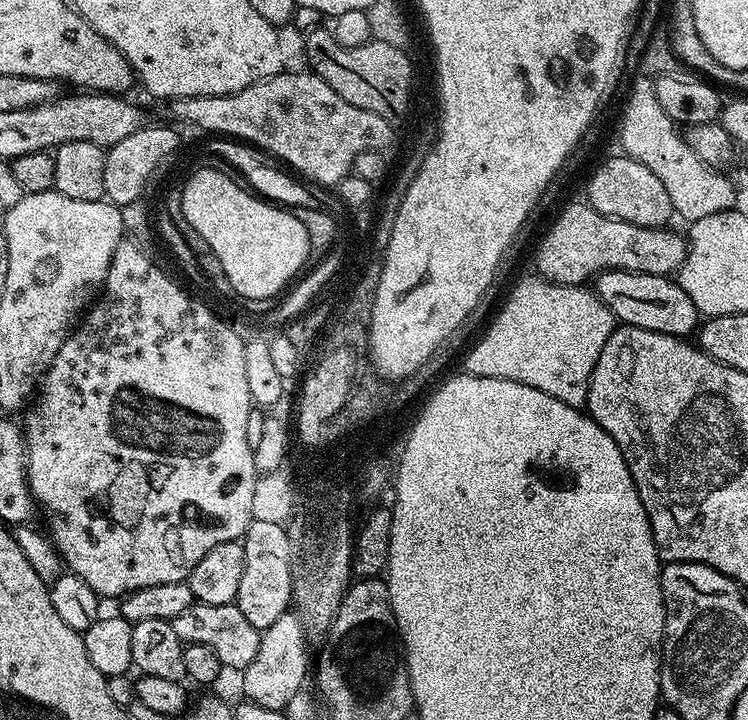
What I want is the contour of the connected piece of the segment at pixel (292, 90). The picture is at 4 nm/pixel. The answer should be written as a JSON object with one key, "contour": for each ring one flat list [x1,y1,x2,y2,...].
{"contour":[[281,70,276,76,259,80,242,90,238,90,234,94,226,94,225,96,182,96,179,100,171,101,172,116,176,120,181,120,184,124,189,124,192,128,201,128,204,132,214,132,210,134,219,134,224,138,235,138,237,141,243,142,248,146,255,146,254,144,257,144,258,147,265,148,268,152,273,152,278,159,285,160,289,164,287,167,293,173,299,174,301,177,309,176,310,179,317,180,320,184,336,186,344,176,351,173,352,163,354,162,354,158,358,158,358,154,388,150,388,147,392,144,392,128,394,128,394,124,393,121,382,118,378,114,370,114,370,110,362,110,358,106,350,106,350,102,346,102,346,98,334,94,334,90,330,90,330,86,326,86,326,82,322,82,322,78,318,78,311,70,303,71,288,72,288,70]]}

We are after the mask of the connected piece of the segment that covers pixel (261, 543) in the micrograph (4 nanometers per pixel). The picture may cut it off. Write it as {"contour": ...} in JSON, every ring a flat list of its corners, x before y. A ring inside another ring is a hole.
{"contour":[[253,519,242,543,244,546,242,582,238,586,234,602,238,610,246,614,246,622,251,622,255,628,263,630,274,626,274,622,278,622,278,618,282,618,282,614,289,611,293,603,291,572,294,565,290,556,290,538,282,526]]}

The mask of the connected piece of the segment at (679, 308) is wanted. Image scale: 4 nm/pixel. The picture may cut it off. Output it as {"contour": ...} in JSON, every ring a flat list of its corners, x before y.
{"contour":[[618,270,602,272,594,280,597,298,609,308,621,325,638,326,658,334,688,338,697,331,702,315,694,302,675,279,645,272]]}

